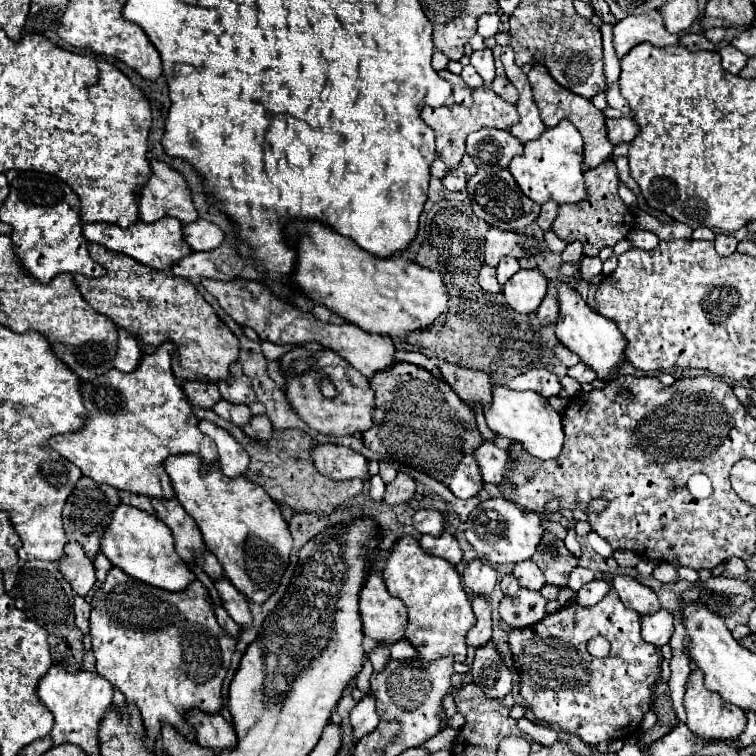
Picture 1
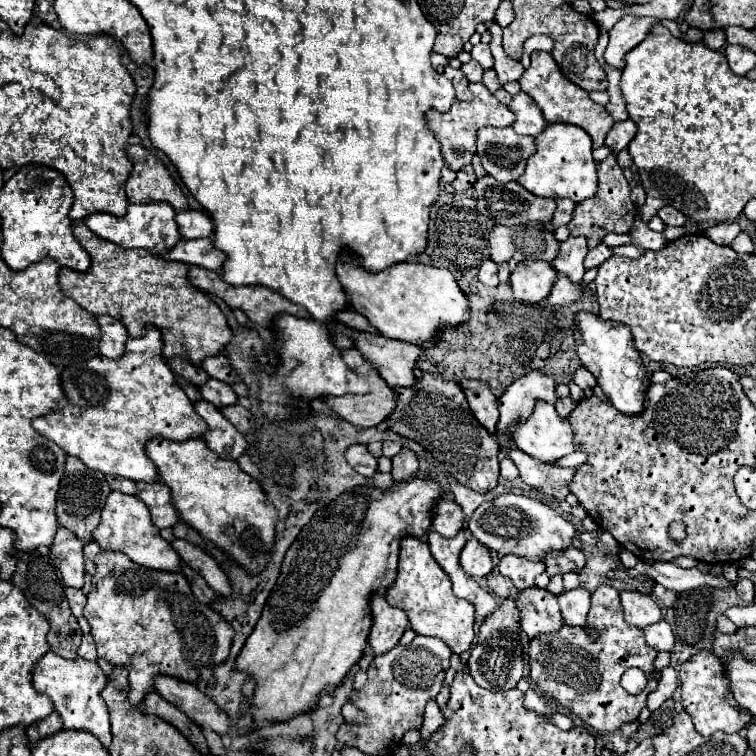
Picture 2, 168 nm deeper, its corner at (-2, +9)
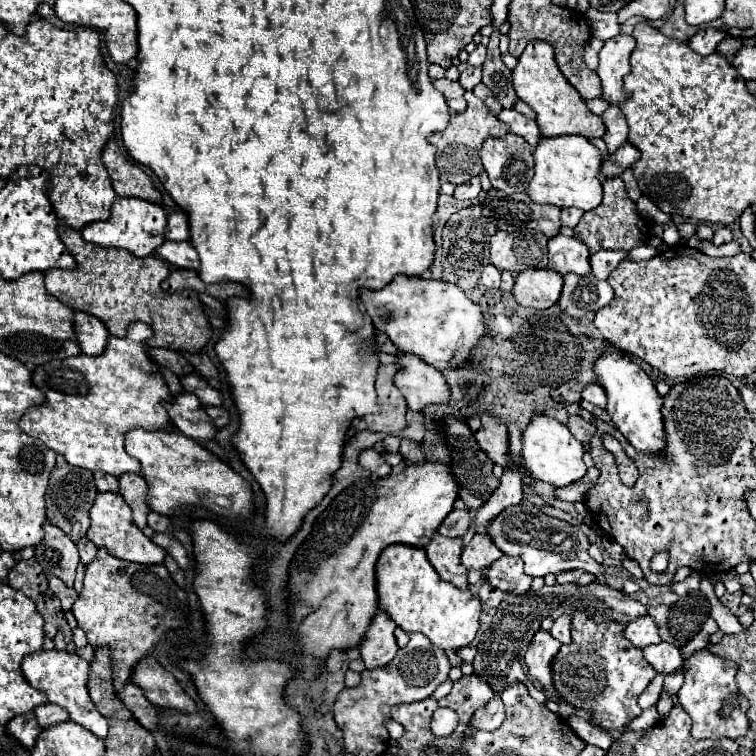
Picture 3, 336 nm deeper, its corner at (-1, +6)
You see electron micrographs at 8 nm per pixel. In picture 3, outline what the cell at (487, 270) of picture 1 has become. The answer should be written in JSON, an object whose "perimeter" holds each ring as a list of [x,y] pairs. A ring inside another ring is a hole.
{"perimeter":[[[493,264],[485,266],[485,270],[481,274],[481,284],[487,286],[487,288],[499,288],[499,284],[501,284],[501,272]]]}

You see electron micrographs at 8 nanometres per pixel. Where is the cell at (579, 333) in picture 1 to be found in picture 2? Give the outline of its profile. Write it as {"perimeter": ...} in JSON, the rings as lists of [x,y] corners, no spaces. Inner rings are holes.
{"perimeter":[[[580,311],[576,315],[576,353],[582,361],[582,365],[598,379],[598,385],[606,393],[606,397],[612,401],[612,405],[628,415],[638,415],[644,403],[644,391],[650,383],[646,369],[642,365],[640,353],[634,347],[634,339],[630,333],[630,327],[616,321],[606,321],[590,311]]]}

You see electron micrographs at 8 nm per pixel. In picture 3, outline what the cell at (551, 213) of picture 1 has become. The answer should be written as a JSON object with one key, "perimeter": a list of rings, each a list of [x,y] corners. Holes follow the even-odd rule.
{"perimeter":[[[577,208],[561,210],[561,224],[563,224],[563,226],[571,226],[571,228],[575,228],[577,222],[581,220],[581,216],[583,216],[583,212],[577,210]]]}

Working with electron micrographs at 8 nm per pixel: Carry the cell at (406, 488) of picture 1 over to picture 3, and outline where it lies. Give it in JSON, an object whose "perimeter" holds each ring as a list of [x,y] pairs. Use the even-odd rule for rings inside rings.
{"perimeter":[[[401,440],[399,452],[403,454],[405,462],[423,462],[425,460],[425,452],[423,452],[421,444],[411,442],[411,440]]]}

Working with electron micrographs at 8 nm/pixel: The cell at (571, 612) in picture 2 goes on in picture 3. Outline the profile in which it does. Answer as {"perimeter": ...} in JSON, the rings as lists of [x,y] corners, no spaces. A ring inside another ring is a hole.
{"perimeter":[[[563,614],[561,618],[557,618],[549,630],[549,634],[559,640],[561,644],[569,644],[571,642],[571,616]]]}

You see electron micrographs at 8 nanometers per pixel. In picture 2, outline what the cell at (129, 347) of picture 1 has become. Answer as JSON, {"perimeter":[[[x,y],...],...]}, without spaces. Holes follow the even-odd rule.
{"perimeter":[[[108,315],[98,317],[98,323],[102,327],[100,353],[108,359],[120,359],[126,351],[126,341],[128,341],[126,325],[120,319],[112,319]]]}

